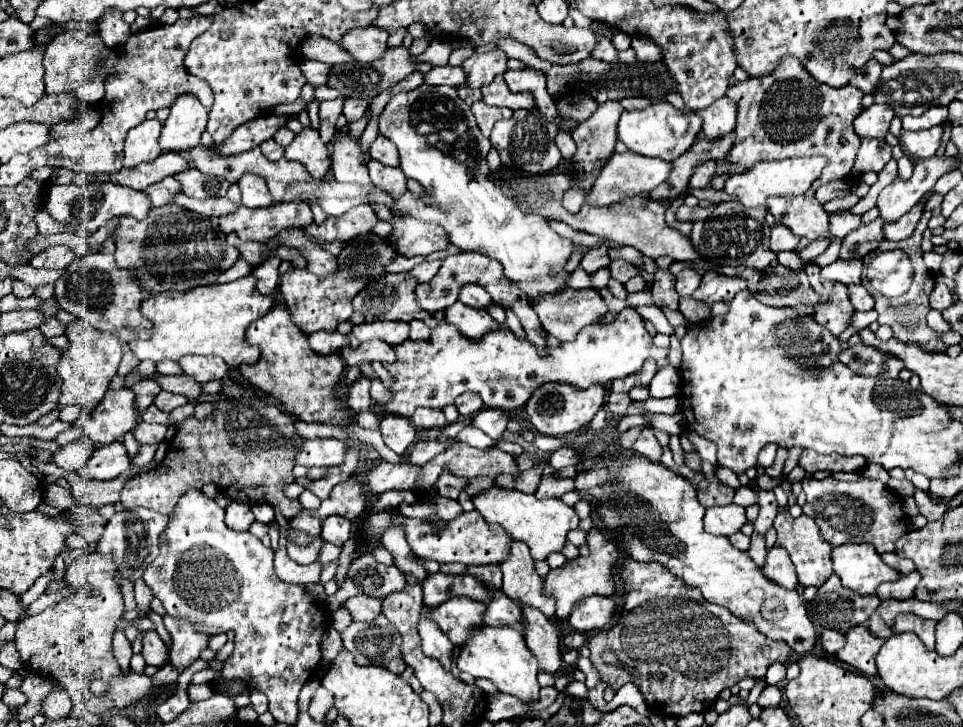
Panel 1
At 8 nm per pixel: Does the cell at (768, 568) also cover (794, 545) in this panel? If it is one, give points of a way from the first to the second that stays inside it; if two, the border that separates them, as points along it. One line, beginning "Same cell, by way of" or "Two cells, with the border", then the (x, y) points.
Two cells, with the border (776, 544), (783, 548), (784, 552), (787, 552), (791, 558), (792, 564), (796, 569), (799, 589)

